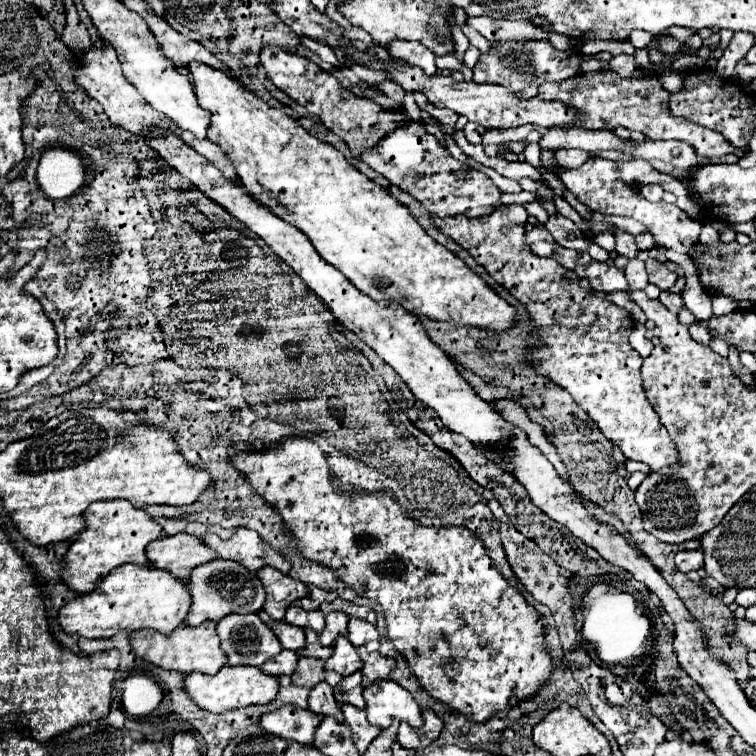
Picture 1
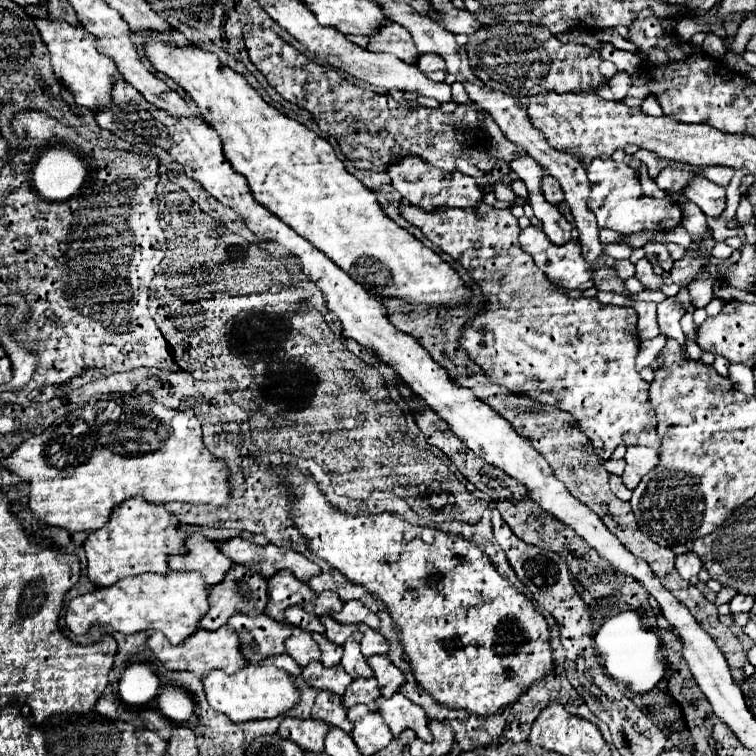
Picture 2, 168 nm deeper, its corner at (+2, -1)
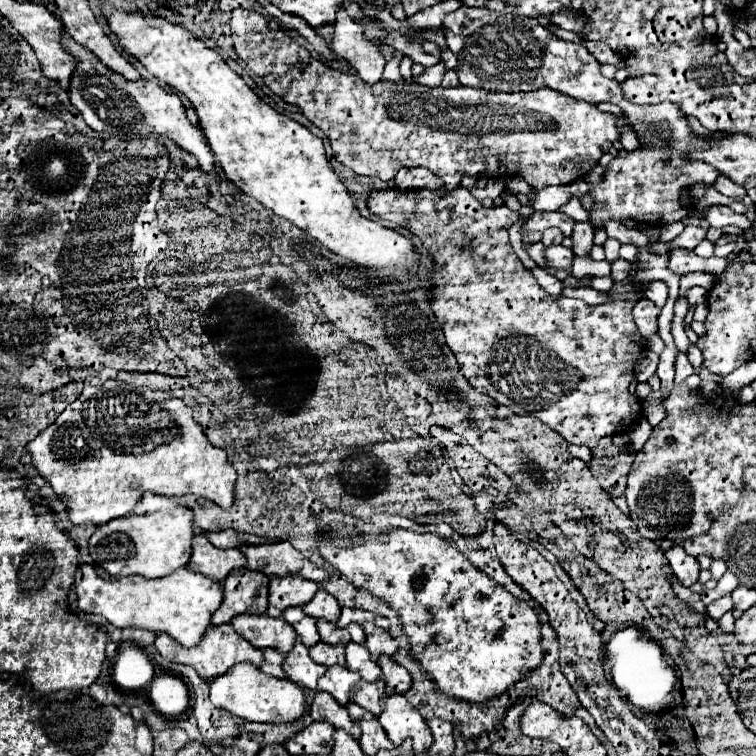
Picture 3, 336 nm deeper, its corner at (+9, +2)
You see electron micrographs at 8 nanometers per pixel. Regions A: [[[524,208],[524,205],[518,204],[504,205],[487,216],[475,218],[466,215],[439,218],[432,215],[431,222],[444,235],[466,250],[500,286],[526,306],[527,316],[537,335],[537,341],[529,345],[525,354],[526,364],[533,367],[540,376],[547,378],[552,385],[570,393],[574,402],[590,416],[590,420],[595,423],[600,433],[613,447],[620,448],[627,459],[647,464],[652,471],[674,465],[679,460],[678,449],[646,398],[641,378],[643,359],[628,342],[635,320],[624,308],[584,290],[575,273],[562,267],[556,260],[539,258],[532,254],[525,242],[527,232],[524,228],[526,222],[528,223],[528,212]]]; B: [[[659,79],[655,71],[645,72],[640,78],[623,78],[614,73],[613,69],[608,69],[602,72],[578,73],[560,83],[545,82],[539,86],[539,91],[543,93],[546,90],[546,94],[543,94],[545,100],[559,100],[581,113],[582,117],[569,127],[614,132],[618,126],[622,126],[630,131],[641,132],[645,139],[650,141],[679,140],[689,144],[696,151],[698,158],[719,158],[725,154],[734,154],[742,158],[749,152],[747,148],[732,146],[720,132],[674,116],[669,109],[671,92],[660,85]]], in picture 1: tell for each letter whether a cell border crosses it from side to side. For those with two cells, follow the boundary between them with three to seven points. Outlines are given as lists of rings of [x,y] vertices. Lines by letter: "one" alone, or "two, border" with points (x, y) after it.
A: one
B: one

